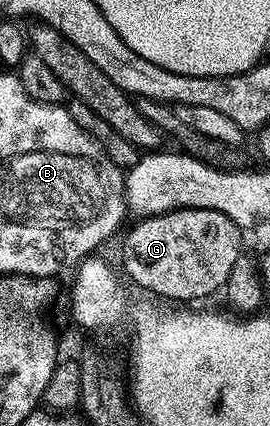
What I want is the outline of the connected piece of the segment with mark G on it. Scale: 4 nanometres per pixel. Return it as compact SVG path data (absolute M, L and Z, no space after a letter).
M178 208L175 212L163 212L157 216L146 216L135 221L136 225L124 236L124 272L140 288L153 292L153 297L168 302L196 302L203 296L219 293L230 278L230 269L242 255L239 224L226 214L205 208Z

